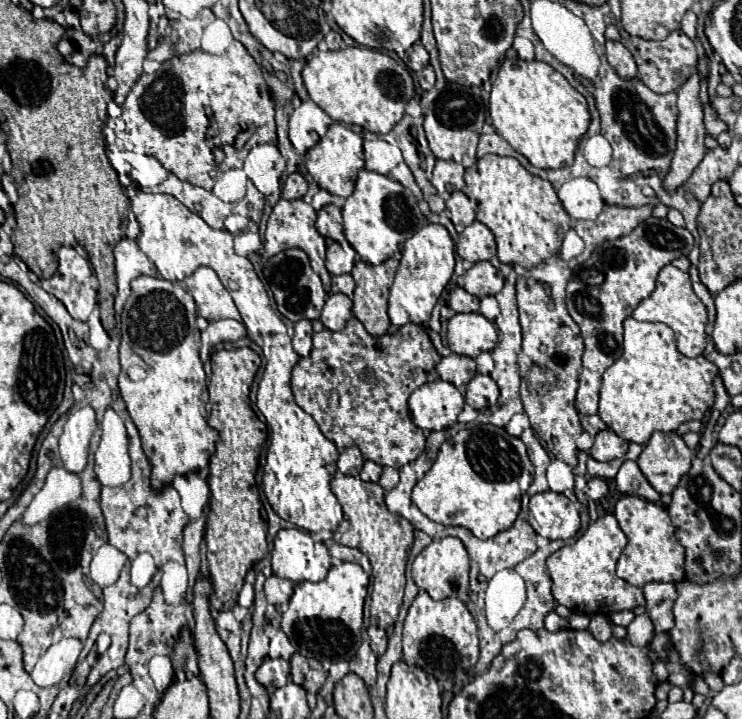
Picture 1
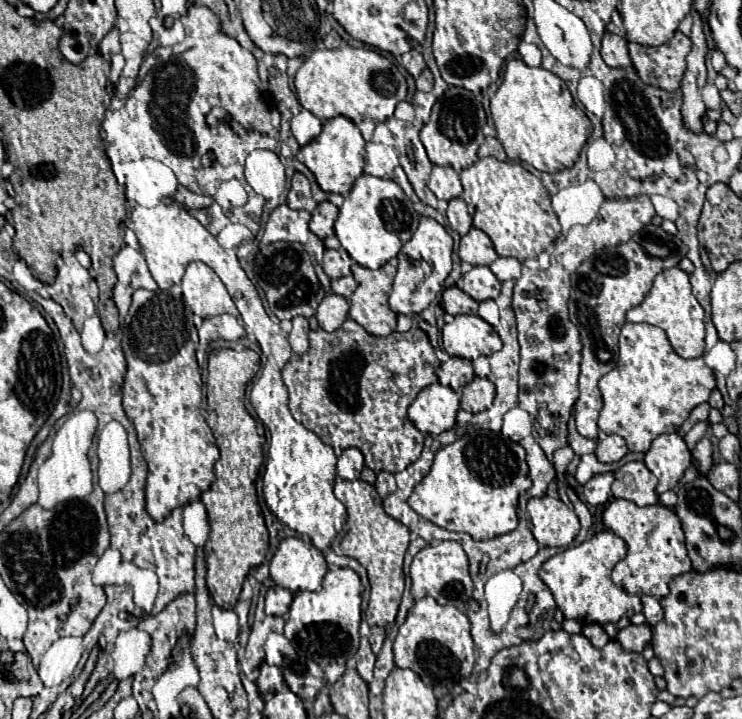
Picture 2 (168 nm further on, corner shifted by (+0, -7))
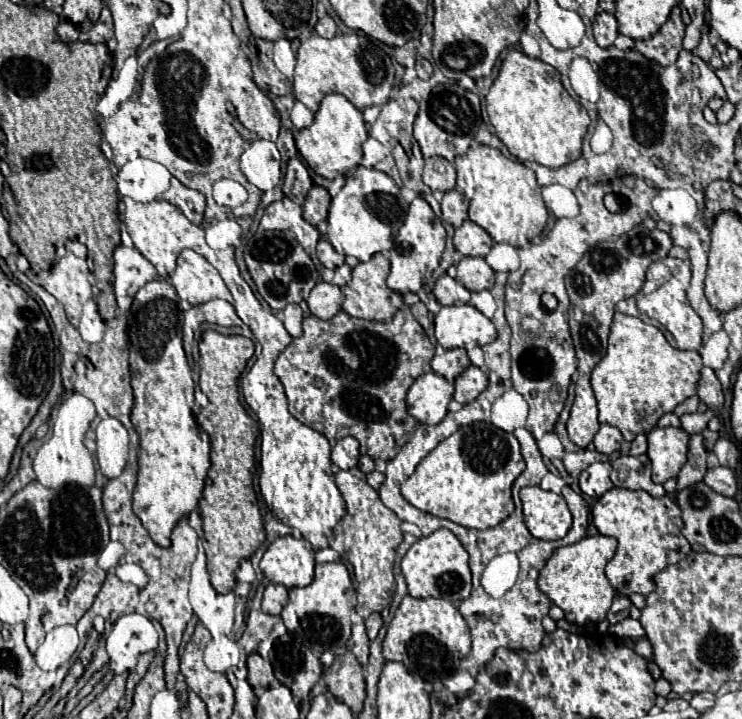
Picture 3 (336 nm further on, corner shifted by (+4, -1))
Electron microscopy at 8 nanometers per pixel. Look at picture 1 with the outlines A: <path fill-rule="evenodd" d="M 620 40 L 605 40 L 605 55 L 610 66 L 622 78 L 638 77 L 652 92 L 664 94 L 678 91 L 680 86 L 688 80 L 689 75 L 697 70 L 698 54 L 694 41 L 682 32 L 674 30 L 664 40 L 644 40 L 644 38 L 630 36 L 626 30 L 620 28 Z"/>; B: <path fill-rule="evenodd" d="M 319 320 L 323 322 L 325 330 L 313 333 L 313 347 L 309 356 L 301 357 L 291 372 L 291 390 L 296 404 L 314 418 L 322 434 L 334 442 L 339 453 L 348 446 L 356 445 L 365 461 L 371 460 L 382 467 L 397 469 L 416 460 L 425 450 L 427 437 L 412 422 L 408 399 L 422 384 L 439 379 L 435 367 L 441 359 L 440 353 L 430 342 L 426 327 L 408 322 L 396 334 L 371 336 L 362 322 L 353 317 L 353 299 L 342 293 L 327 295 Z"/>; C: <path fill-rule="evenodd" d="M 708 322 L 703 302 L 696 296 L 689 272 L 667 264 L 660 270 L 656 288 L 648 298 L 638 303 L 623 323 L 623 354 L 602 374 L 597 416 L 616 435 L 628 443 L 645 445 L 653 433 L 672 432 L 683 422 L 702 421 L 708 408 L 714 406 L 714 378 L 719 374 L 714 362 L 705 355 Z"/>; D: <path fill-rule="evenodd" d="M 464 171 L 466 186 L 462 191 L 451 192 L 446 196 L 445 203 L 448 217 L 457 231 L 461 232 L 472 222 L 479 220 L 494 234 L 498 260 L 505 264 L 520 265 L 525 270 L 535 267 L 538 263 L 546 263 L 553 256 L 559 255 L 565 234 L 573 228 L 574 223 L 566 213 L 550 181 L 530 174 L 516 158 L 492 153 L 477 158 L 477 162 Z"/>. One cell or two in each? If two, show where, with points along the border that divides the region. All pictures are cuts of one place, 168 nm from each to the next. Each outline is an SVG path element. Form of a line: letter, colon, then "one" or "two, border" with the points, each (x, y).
A: two, border (619, 40), (630, 52), (636, 64), (637, 76)
B: two, border (352, 317), (340, 329), (325, 329)
C: two, border (631, 317), (665, 323), (673, 332), (676, 347), (680, 352), (690, 357), (703, 354)
D: two, border (461, 191), (473, 204), (476, 219)

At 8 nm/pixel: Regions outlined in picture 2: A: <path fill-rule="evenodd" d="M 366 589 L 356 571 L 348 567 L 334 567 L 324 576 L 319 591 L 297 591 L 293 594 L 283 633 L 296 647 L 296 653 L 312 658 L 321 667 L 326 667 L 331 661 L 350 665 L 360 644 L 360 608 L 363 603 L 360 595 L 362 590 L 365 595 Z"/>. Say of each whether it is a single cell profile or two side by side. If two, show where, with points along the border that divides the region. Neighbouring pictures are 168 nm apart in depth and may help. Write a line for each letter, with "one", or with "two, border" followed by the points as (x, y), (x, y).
A: one

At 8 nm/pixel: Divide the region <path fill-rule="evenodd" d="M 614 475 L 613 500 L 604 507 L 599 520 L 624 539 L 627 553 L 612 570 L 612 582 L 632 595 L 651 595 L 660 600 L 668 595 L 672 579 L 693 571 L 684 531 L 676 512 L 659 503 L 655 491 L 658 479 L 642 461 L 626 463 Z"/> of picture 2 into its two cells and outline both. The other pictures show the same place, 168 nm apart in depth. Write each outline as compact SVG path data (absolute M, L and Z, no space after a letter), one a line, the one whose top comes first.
M642 461L626 463L614 472L613 498L625 499L639 506L656 505L658 479Z
M613 498L604 508L605 510L599 520L603 522L607 530L622 537L627 548L626 556L617 563L611 573L612 582L616 587L620 587L632 595L651 595L651 597L660 600L668 595L672 579L693 571L686 550L684 531L673 509L668 509L659 502L656 505L639 506L632 501L616 498Z

